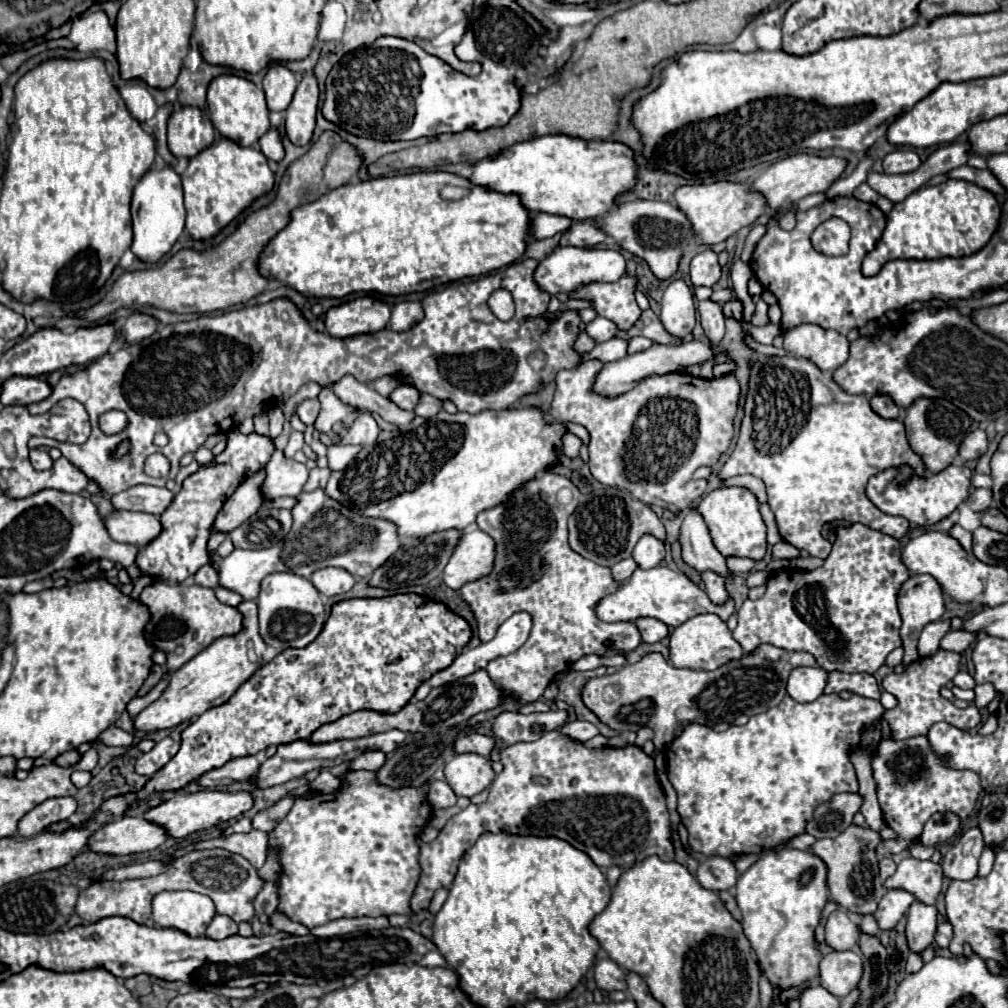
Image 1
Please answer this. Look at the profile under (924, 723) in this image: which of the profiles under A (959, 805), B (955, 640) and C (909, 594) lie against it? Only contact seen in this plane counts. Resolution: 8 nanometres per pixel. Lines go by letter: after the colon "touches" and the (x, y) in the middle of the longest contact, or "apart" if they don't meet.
A: touches (908, 738)
B: touches (950, 650)
C: touches (912, 662)

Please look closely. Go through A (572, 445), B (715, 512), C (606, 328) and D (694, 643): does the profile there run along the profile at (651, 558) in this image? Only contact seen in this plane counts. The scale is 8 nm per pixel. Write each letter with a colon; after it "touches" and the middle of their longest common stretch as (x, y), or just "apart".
A: apart
B: apart
C: apart
D: apart

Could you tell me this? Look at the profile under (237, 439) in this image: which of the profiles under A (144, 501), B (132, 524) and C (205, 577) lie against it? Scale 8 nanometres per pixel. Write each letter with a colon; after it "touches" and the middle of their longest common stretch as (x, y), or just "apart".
A: touches (168, 506)
B: touches (156, 536)
C: touches (202, 566)

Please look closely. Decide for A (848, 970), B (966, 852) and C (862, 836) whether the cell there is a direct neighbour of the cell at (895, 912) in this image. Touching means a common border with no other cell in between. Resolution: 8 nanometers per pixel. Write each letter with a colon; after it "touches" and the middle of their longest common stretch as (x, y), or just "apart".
A: apart
B: apart
C: touches (878, 902)

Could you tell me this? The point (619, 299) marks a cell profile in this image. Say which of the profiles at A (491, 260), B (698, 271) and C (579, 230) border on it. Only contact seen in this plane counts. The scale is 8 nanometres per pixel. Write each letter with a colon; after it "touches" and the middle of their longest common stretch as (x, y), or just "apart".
A: apart
B: apart
C: apart

